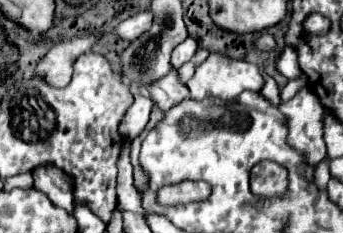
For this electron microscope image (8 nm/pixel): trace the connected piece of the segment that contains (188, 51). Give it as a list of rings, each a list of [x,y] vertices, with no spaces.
[[[187,37],[183,43],[179,43],[173,49],[173,53],[171,53],[171,65],[179,69],[185,61],[189,61],[193,57],[195,51],[197,51],[197,41],[193,37]]]

